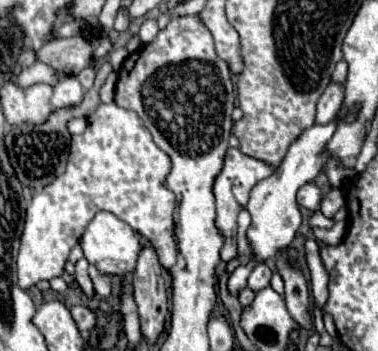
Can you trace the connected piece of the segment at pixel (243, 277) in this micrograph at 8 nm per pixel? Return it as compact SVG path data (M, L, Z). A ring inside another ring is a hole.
M339 118L331 120L329 124L313 124L311 128L301 132L301 136L289 146L283 162L273 172L273 176L261 180L251 190L251 198L249 198L249 204L247 204L247 210L251 214L251 226L247 230L247 240L251 244L253 252L255 252L255 260L249 262L247 266L239 266L229 276L227 286L229 286L231 294L237 294L243 286L247 286L247 276L253 270L255 264L271 258L275 252L289 246L289 242L293 240L293 236L295 236L295 232L301 224L301 212L299 212L299 204L295 200L295 194L303 184L313 182L317 178L317 174L325 168L325 164L331 160L331 154L327 152L327 142L335 134L337 124L339 124Z

